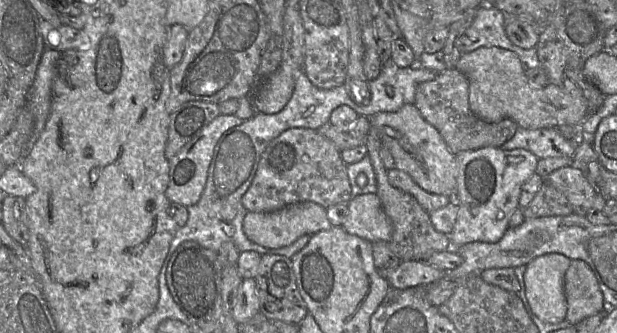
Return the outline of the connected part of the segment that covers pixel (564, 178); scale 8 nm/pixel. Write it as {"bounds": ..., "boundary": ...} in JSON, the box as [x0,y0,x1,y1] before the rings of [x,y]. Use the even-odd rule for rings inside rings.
{"bounds":[545,166,597,216],"boundary":[[[566,166],[550,173],[545,181],[559,189],[568,199],[573,213],[586,216],[597,195],[597,189],[576,167]]]}

